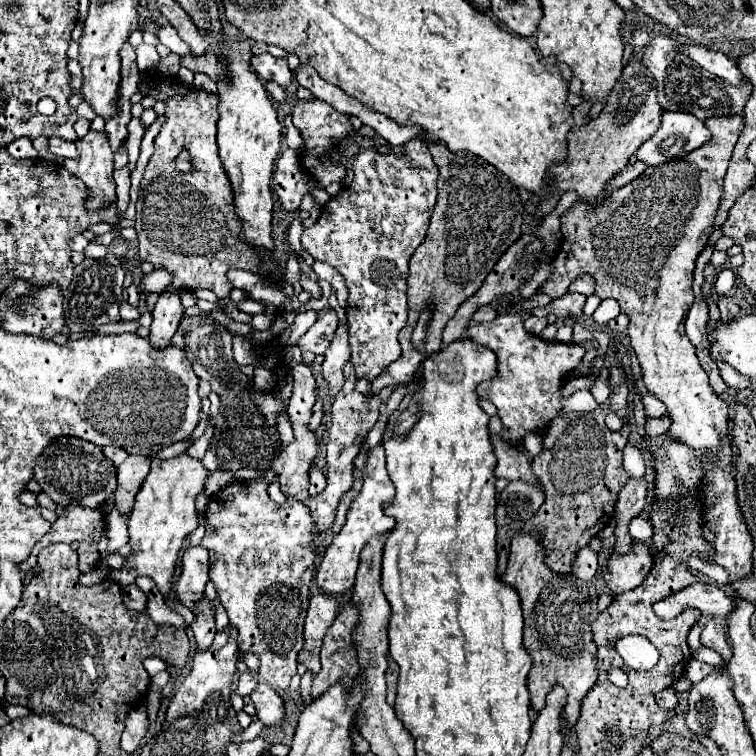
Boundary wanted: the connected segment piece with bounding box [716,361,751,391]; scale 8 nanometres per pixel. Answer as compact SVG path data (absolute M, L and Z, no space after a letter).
M716 361L716 364L719 367L722 379L733 391L741 391L751 386L750 379L739 374L729 364L723 361Z

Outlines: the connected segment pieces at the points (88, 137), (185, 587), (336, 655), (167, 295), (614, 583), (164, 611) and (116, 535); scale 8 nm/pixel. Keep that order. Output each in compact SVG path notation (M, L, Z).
M88 131L76 141L80 157L76 161L64 161L64 167L82 179L90 191L86 209L100 209L116 199L114 189L114 151L108 147L106 131Z
M188 547L182 555L182 569L176 581L180 603L194 611L196 603L204 599L204 587L208 581L208 551L204 547Z
M352 601L340 611L332 627L328 629L322 651L320 651L320 661L322 661L322 671L314 677L312 681L312 697L320 697L330 685L336 681L344 681L346 685L352 683L356 677L358 659L356 651L352 651L352 627L356 627L356 607L352 607Z
M164 291L154 305L152 325L150 325L150 343L160 349L168 347L170 339L176 333L176 327L184 317L184 307L178 291Z
M634 543L626 555L610 555L604 581L614 595L620 595L624 591L636 589L646 579L652 563L654 551L644 543Z
M139 576L135 579L135 584L148 597L146 612L155 623L173 625L185 630L186 623L184 619L165 604L162 594L151 578Z
M114 505L110 513L106 515L106 533L108 533L108 551L115 553L118 547L128 543L128 529L126 529L128 517L120 513L120 509Z

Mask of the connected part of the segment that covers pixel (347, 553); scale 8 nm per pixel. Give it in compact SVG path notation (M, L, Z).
M376 445L370 451L362 479L364 479L364 487L362 487L360 495L352 501L348 515L346 515L346 523L340 529L340 533L334 537L334 541L328 545L324 559L322 559L318 573L316 573L318 587L326 593L344 593L344 591L352 589L352 583L356 581L356 571L360 565L360 553L368 545L368 539L374 535L386 533L396 525L394 519L384 515L384 505L390 503L390 499L392 499L392 495L396 495L396 491L394 491L392 481L388 479L388 473L386 473L386 461L384 461L384 447L382 445Z

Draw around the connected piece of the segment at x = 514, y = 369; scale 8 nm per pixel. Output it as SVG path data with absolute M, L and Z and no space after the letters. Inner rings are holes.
M502 313L490 323L468 323L468 337L480 345L490 347L498 357L498 377L490 383L478 387L482 399L492 401L498 407L498 417L504 423L502 439L510 445L522 441L528 431L546 431L548 423L560 411L594 411L598 403L590 391L576 391L570 399L562 399L560 387L564 377L576 369L584 357L584 347L576 343L558 343L544 341L538 335L532 335L524 329L522 317L518 313Z

